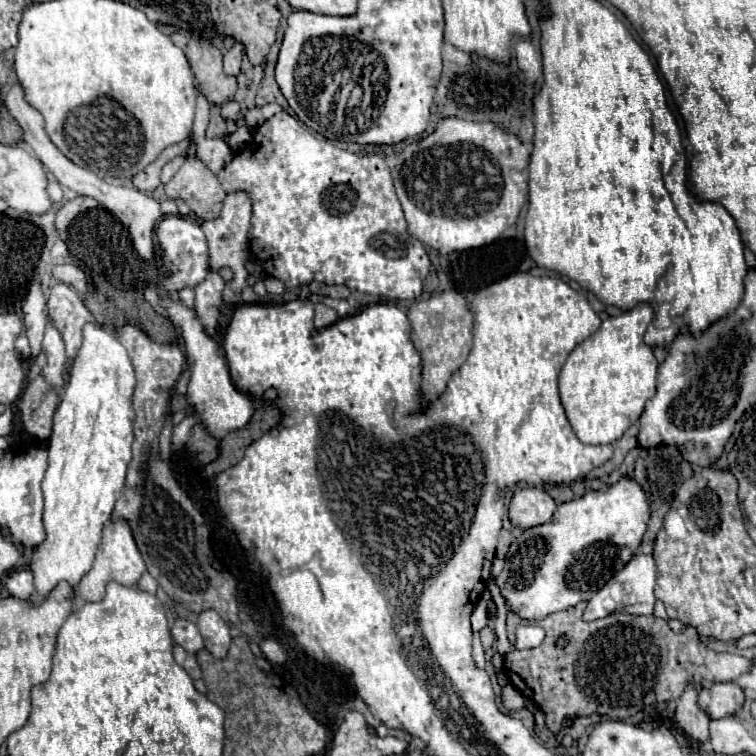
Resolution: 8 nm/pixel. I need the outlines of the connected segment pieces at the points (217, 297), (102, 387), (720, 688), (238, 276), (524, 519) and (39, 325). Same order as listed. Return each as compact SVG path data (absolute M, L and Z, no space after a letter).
M209 270L207 278L193 288L195 290L197 316L201 318L201 322L205 324L209 334L215 334L215 328L217 328L219 306L223 302L223 286L225 286L225 282L219 276L219 272Z
M87 324L83 328L83 346L71 366L67 388L61 396L61 402L53 418L53 434L49 438L49 468L43 478L43 524L47 530L47 540L35 548L29 560L31 570L35 574L35 594L31 596L31 602L43 600L49 594L49 590L55 588L61 580L69 580L69 584L77 586L85 572L89 572L89 568L93 566L103 524L111 518L113 504L117 496L121 496L127 464L131 462L135 418L131 406L133 388L135 372L123 344L119 344L119 340L111 336L107 330L101 330L95 324Z
M713 682L699 692L699 708L709 718L725 718L743 706L743 690L733 682Z
M235 192L225 198L223 210L217 220L201 224L201 230L205 232L205 238L207 238L207 248L209 248L209 266L211 268L231 268L235 274L235 280L233 280L235 292L241 292L245 286L245 280L247 280L245 258L249 256L249 240L247 240L249 218L251 218L249 198L243 192Z
M523 488L513 494L509 504L509 518L513 526L525 530L549 522L555 508L557 506L547 492L539 488Z
M33 280L29 284L29 292L23 304L23 322L25 322L25 334L31 342L31 362L35 362L39 350L41 350L41 340L43 340L43 332L47 326L47 296L43 292L43 286L39 280Z

